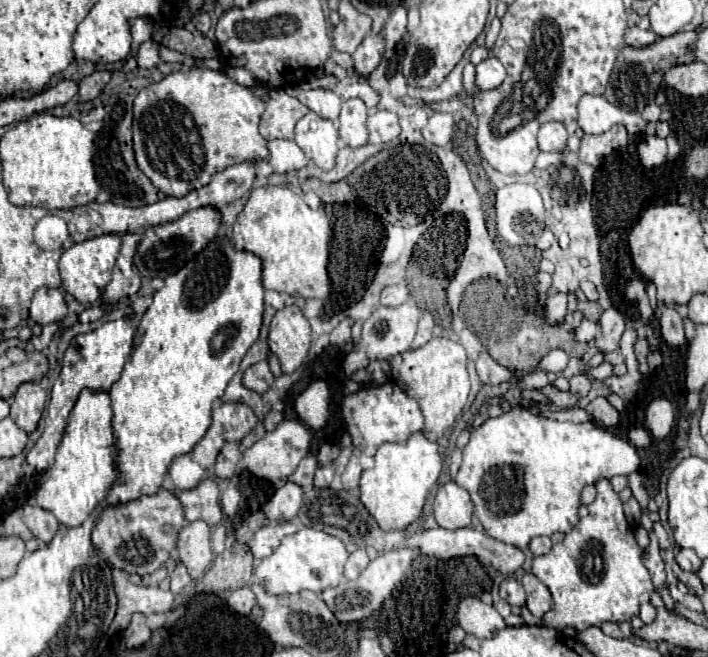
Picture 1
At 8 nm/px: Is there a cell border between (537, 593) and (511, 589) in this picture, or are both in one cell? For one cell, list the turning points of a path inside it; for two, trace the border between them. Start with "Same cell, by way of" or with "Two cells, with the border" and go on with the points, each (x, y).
Two cells, with the border (520, 578), (522, 586), (525, 590), (526, 605)

